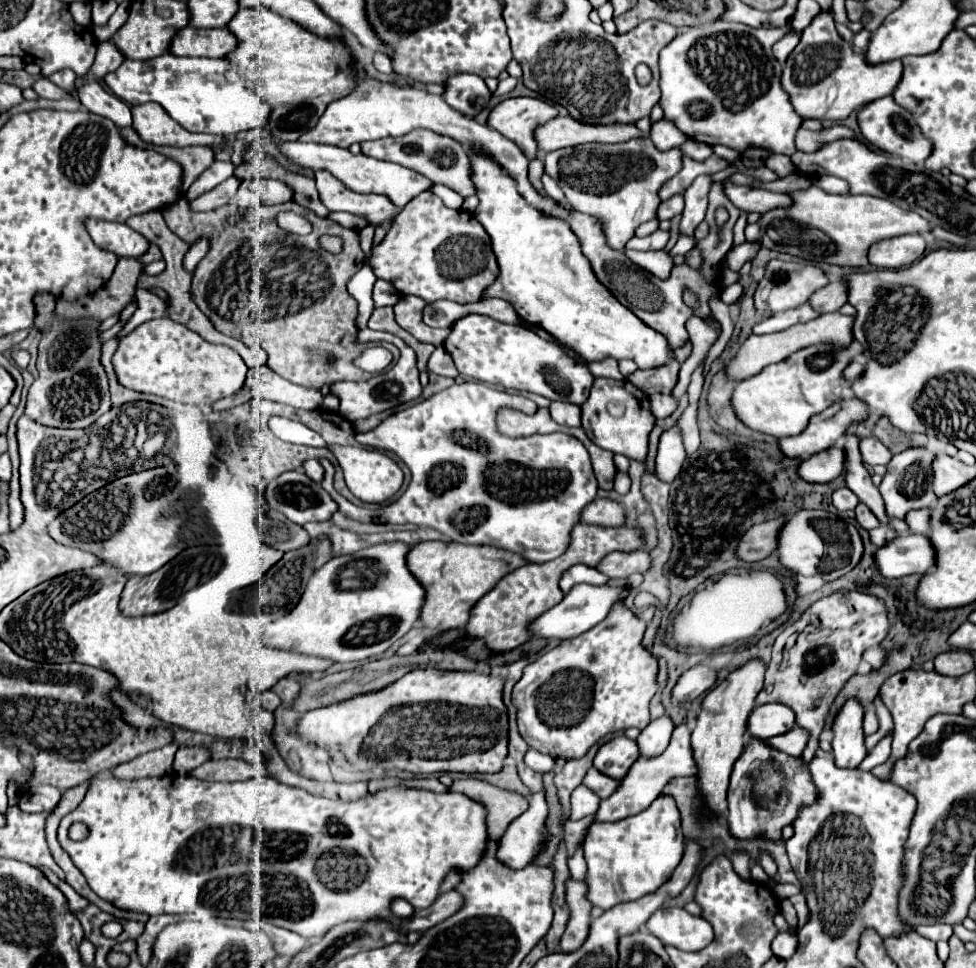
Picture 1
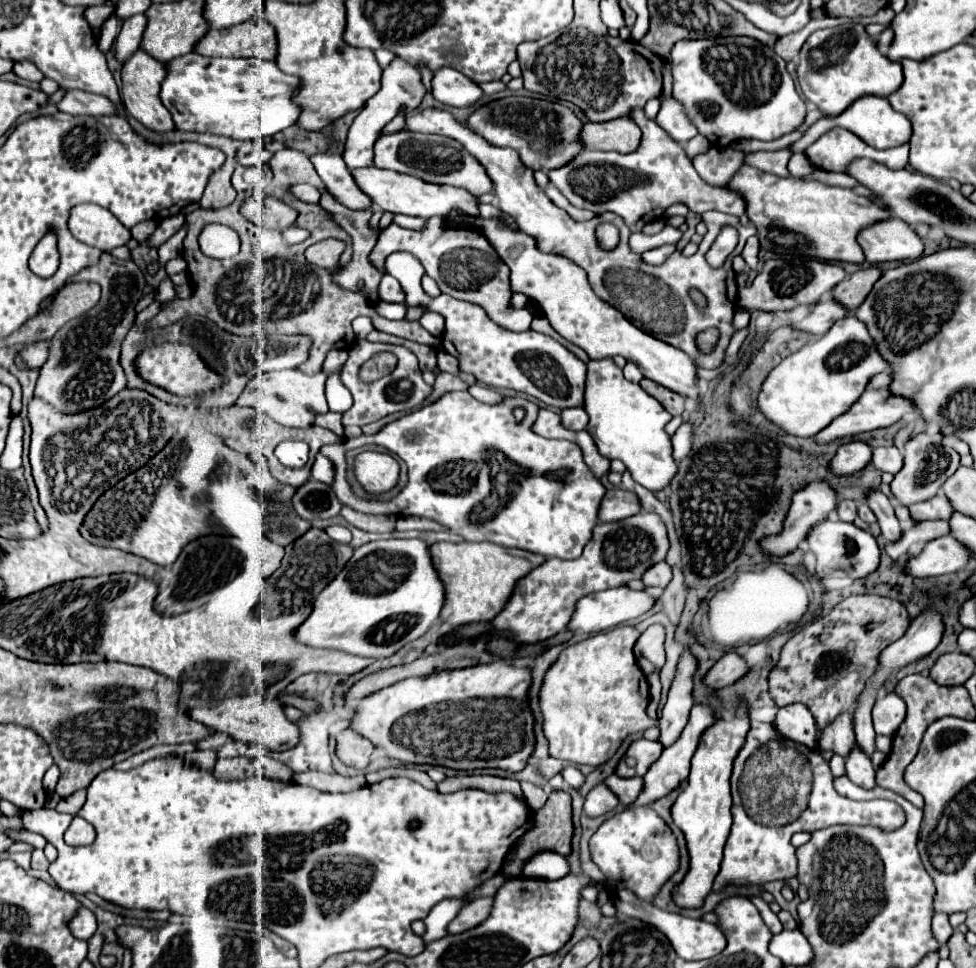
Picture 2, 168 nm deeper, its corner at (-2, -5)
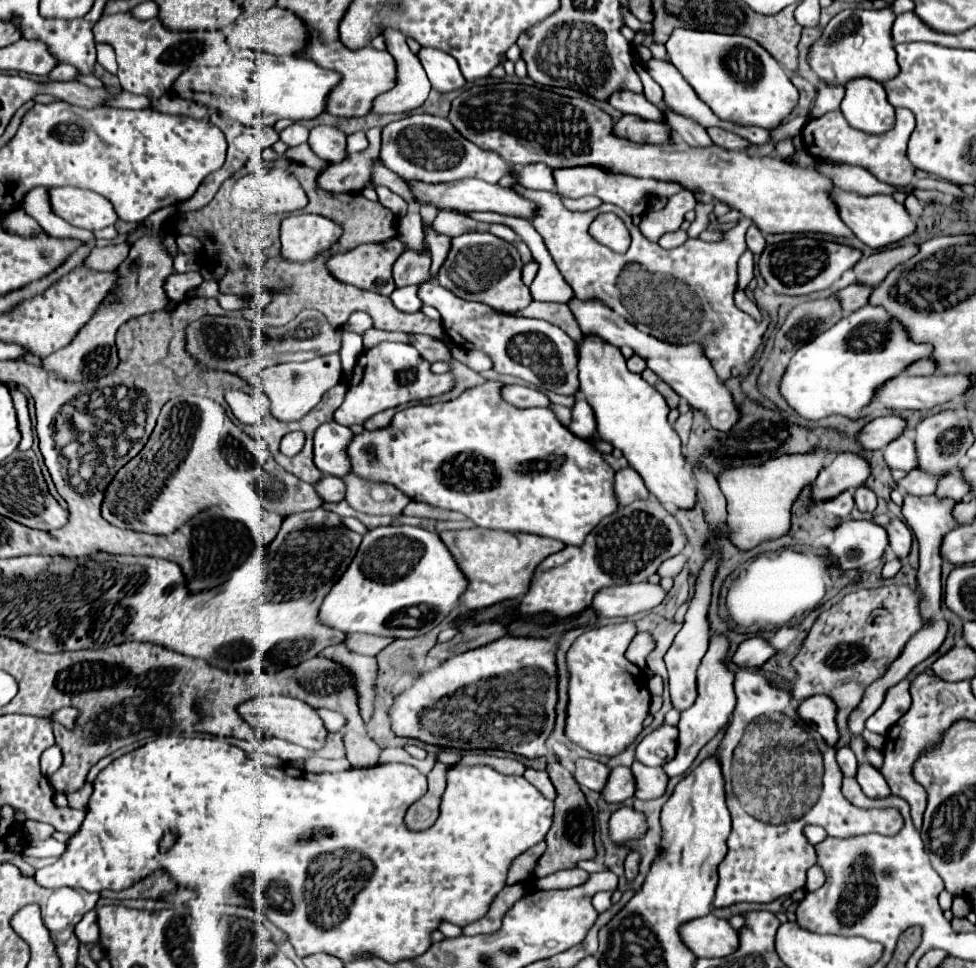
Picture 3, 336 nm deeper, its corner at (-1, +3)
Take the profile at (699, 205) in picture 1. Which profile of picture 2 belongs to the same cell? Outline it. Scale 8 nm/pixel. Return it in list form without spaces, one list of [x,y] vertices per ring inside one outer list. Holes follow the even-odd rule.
[[[727,146],[727,148],[709,148],[705,154],[693,158],[693,166],[697,174],[713,186],[725,186],[741,168],[743,152]]]

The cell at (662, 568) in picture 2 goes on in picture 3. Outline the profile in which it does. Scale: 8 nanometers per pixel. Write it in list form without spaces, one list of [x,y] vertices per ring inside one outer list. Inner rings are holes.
[[[678,554],[678,556],[670,558],[670,560],[666,560],[664,564],[660,564],[658,574],[660,574],[662,578],[664,578],[664,576],[674,578],[676,574],[680,574],[680,570],[682,570],[682,568],[684,568],[684,564],[686,564],[686,560],[688,560],[688,556],[686,556],[686,554]]]

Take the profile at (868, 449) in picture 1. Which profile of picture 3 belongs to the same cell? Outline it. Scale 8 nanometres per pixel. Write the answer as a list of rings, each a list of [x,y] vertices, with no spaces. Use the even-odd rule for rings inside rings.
[[[900,436],[884,448],[884,460],[890,468],[898,468],[910,472],[916,468],[916,448],[914,440],[908,436]]]

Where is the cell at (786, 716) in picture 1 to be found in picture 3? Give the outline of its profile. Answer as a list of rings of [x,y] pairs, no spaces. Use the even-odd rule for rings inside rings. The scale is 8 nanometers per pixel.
[[[824,694],[804,700],[798,708],[798,714],[802,716],[802,720],[808,726],[816,728],[816,732],[824,736],[828,746],[834,746],[840,738],[838,728],[836,728],[836,712],[838,712],[838,708],[836,708],[834,700]]]

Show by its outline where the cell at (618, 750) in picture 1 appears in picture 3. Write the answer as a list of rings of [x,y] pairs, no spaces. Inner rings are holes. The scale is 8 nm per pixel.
[[[662,724],[658,730],[642,738],[642,742],[636,748],[636,760],[646,766],[664,766],[676,756],[676,744],[678,728]]]

